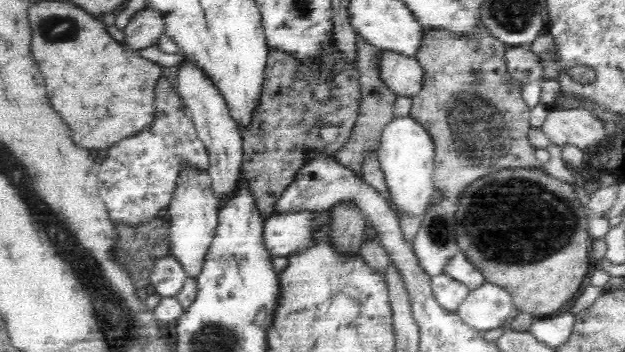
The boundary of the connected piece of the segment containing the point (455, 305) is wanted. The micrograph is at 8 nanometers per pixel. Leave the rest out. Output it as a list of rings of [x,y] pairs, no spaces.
[[[441,272],[430,278],[433,295],[440,307],[449,314],[456,314],[461,302],[468,296],[468,287],[457,283]]]

